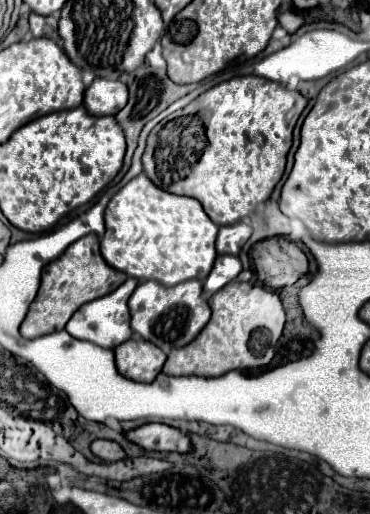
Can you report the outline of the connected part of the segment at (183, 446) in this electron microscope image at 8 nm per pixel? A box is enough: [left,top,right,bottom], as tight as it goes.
[126,424,192,454]

